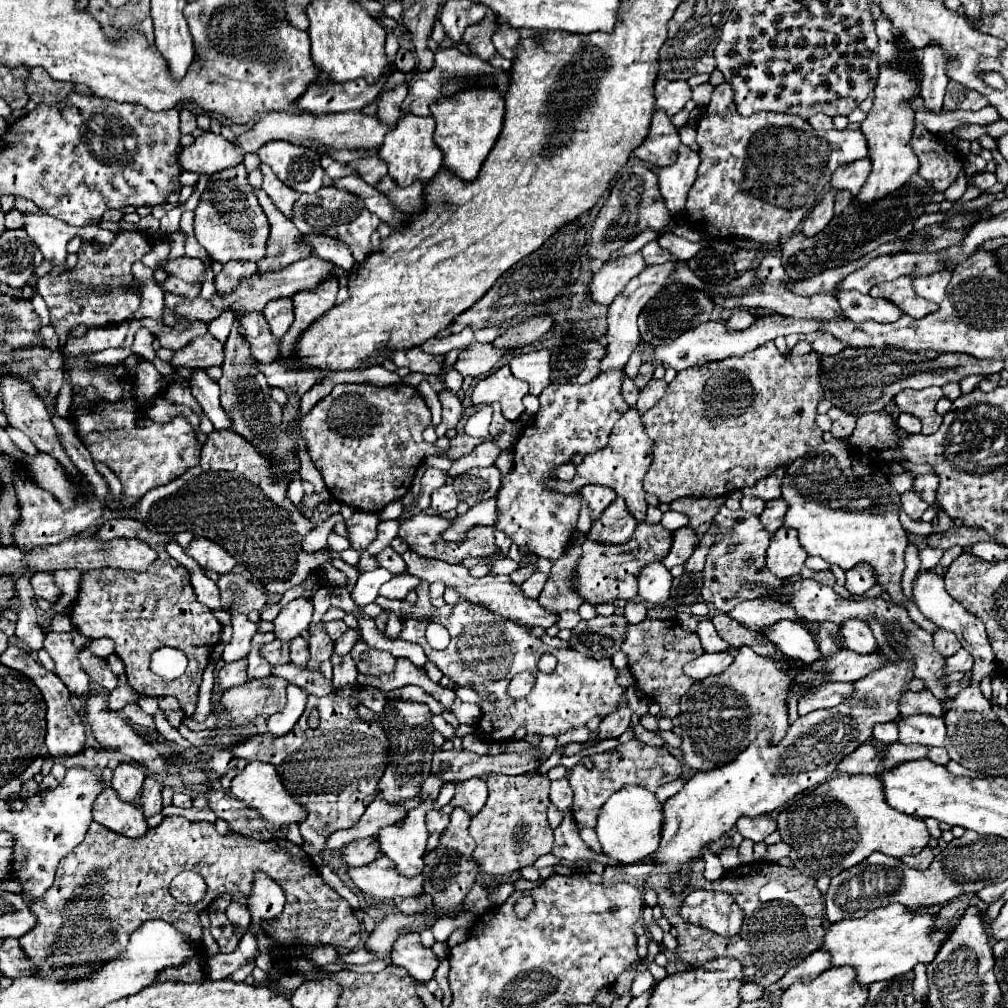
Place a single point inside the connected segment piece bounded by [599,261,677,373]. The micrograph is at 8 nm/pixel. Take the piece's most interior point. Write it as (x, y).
(622, 335)

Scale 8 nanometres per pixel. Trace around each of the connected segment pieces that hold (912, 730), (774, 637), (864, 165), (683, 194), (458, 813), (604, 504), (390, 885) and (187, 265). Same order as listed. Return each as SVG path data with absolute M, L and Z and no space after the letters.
M909 715L903 717L899 725L899 743L911 745L927 745L927 747L943 747L947 739L947 727L941 717L929 715Z
M783 619L769 627L763 627L759 633L771 643L775 643L787 657L801 659L805 663L813 663L819 659L815 641L801 623Z
M867 157L859 159L855 163L839 167L839 171L835 171L835 175L831 179L831 185L835 189L847 189L847 191L851 191L851 195L857 195L859 189L863 187L863 183L867 181L869 171L871 171L871 161Z
M681 145L677 161L667 169L659 169L659 189L671 215L679 215L683 211L683 203L687 199L689 187L697 177L699 163L699 153L687 145Z
M453 809L449 825L441 833L439 847L443 847L445 851L451 851L451 853L461 853L465 857L471 857L471 853L475 849L475 841L471 839L471 835L467 831L469 821L471 821L471 817L463 809Z
M585 485L579 495L587 501L589 505L589 515L591 519L599 519L603 509L607 509L611 505L611 501L615 499L615 493L609 489L609 487L603 487L603 485Z
M379 857L369 865L349 869L353 883L373 899L395 899L395 897L419 897L423 891L423 873L417 877L405 877L395 869L395 863L387 857Z
M187 255L173 259L173 261L159 261L159 265L163 265L163 269L187 283L203 283L205 279L205 265L201 259L191 259Z

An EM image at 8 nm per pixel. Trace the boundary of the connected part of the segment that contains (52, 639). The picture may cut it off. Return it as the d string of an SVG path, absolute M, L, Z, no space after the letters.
M47 633L43 641L43 649L55 661L55 673L67 685L69 693L81 699L91 697L91 683L85 671L79 667L77 649L73 645L71 633Z

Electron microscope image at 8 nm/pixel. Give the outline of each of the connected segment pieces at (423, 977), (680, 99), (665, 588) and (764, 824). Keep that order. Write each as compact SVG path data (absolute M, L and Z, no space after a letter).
M407 933L401 935L395 943L393 943L393 951L391 951L391 959L395 965L407 969L417 981L425 983L433 977L439 961L433 955L431 949L425 949L421 945L421 939L417 933Z
M657 79L655 83L655 109L663 109L669 117L675 115L685 107L685 103L691 99L691 87L687 81L667 81Z
M655 561L649 563L639 571L637 577L637 587L639 587L639 597L651 605L663 605L669 599L669 589L671 589L671 573L663 563Z
M759 815L759 817L753 817L753 819L739 819L737 823L737 831L745 837L745 839L751 839L755 843L763 841L767 835L771 835L775 831L775 819L769 817L769 815Z

